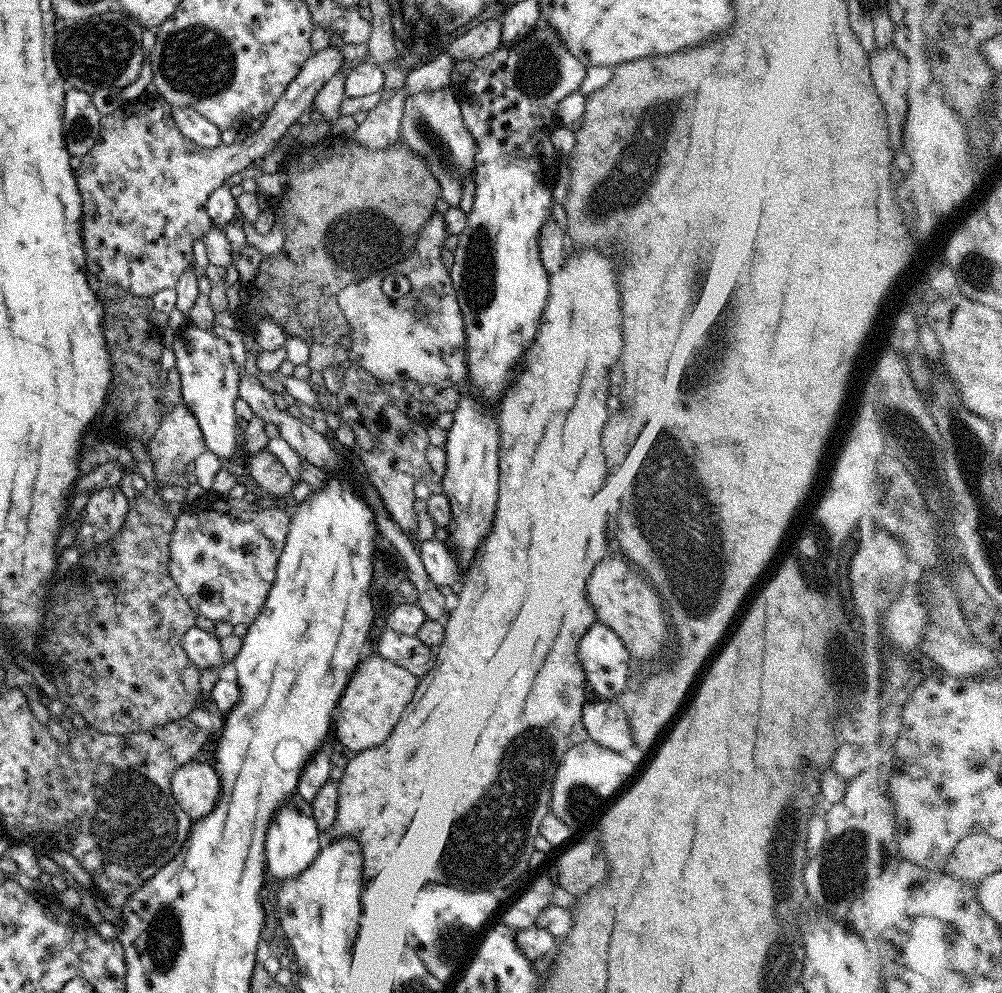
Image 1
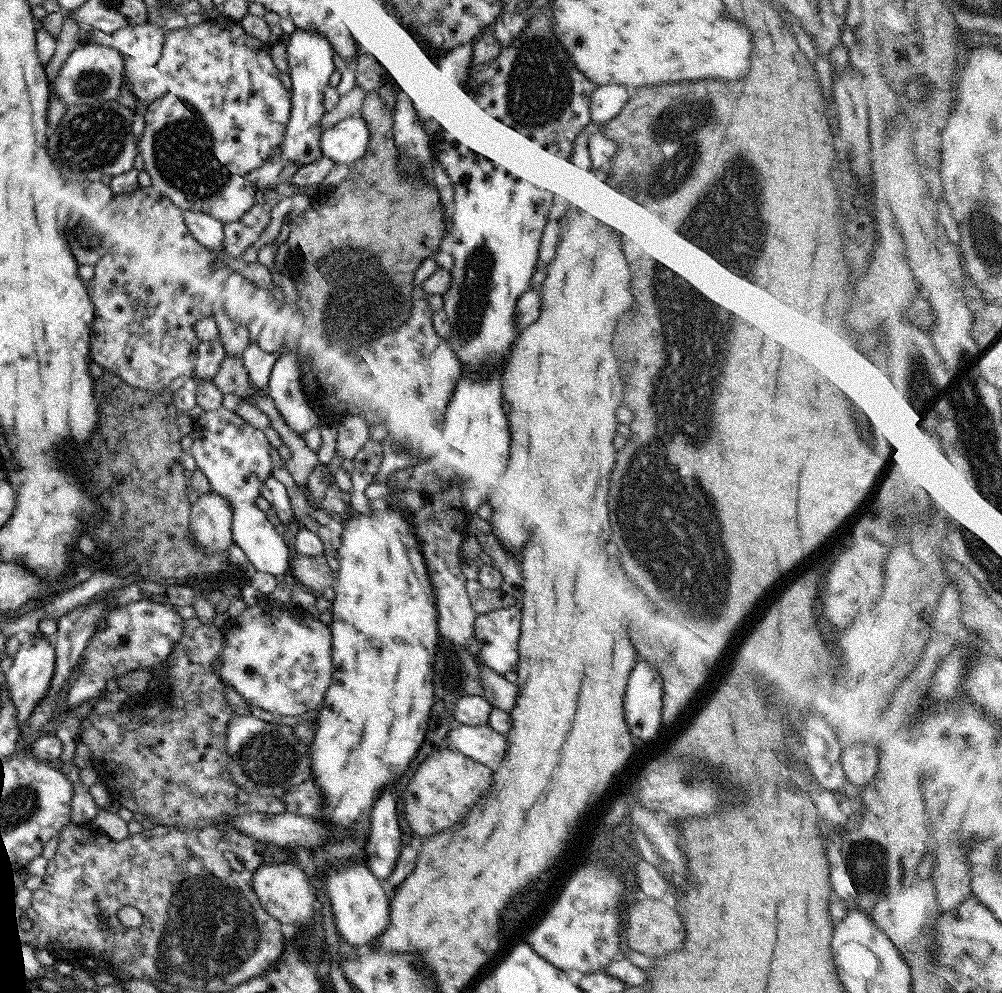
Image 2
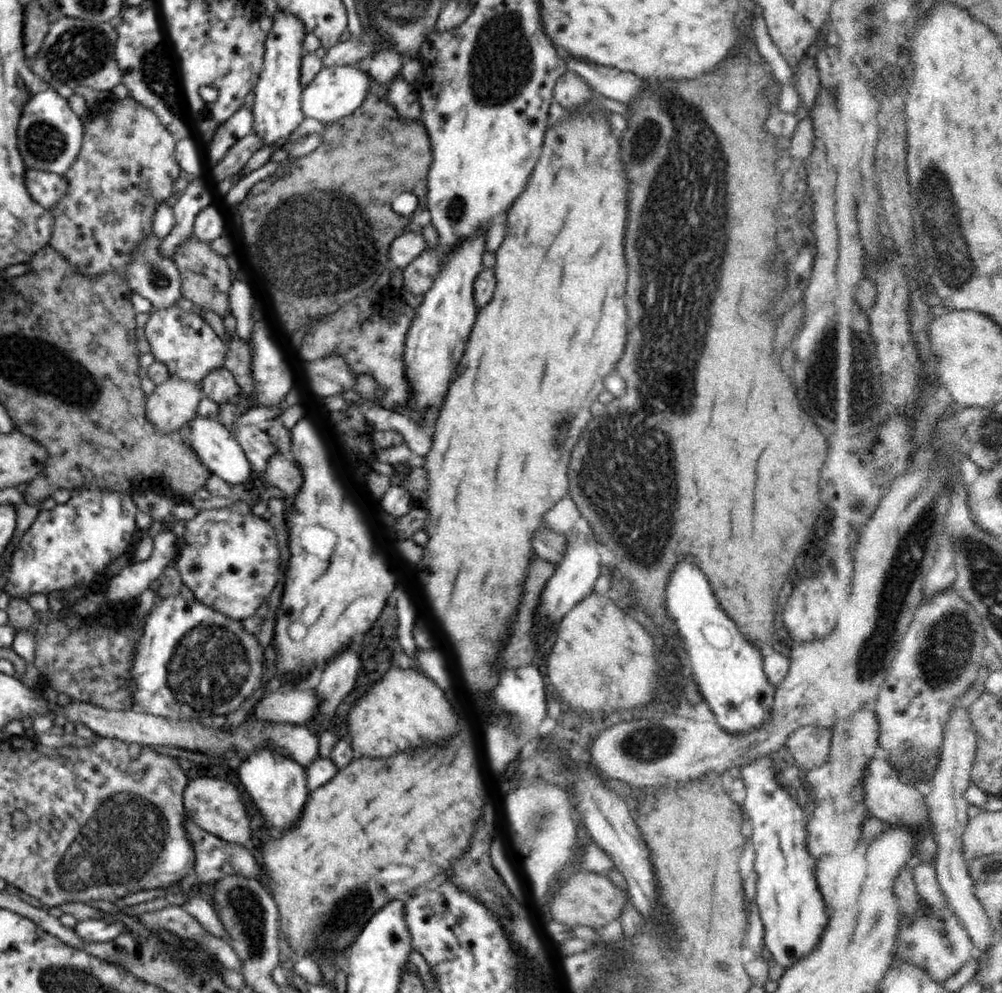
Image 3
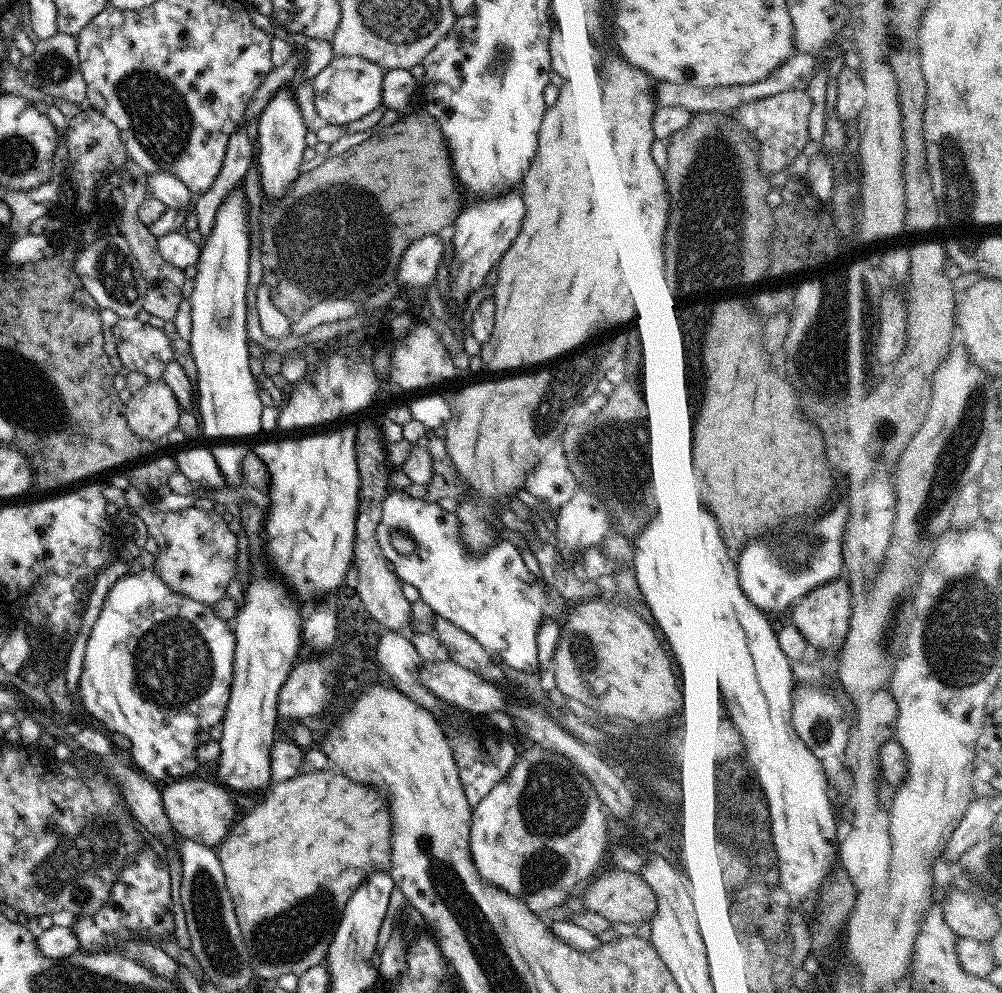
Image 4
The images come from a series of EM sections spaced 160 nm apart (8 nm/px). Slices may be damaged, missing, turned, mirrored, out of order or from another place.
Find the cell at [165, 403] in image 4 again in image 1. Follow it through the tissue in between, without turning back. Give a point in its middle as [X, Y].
[179, 440]

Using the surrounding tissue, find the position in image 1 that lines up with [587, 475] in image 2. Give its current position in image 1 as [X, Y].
[591, 437]

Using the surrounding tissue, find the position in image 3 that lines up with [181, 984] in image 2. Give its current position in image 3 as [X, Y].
[95, 890]

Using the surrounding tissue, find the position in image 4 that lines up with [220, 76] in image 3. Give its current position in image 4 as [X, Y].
[221, 77]

